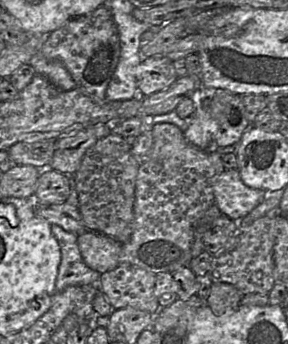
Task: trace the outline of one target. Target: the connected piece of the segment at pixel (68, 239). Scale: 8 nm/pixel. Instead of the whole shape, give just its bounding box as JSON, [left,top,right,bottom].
[51,224,101,292]

